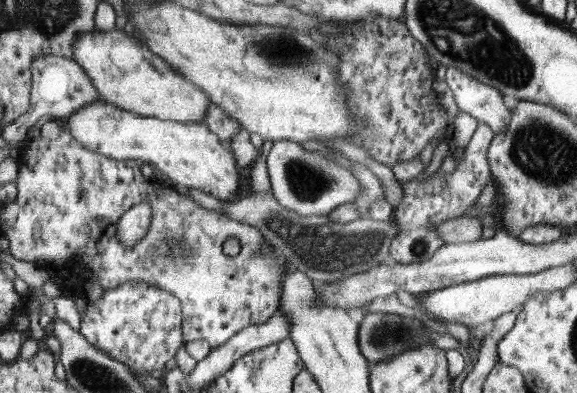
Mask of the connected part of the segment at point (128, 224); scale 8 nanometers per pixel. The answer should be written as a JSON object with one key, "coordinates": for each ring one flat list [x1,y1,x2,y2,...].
{"coordinates":[[141,202,129,208,119,221,119,240,125,247,139,243,152,225,153,210,149,202]]}

